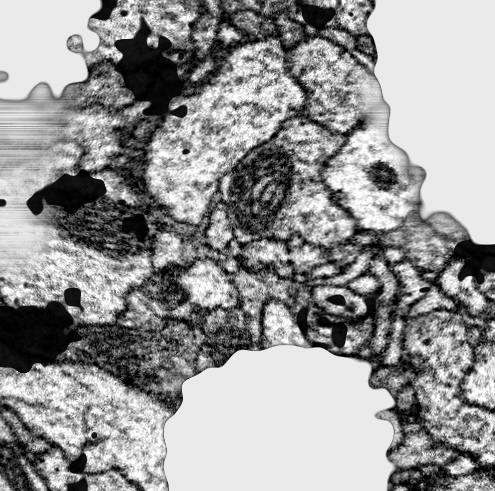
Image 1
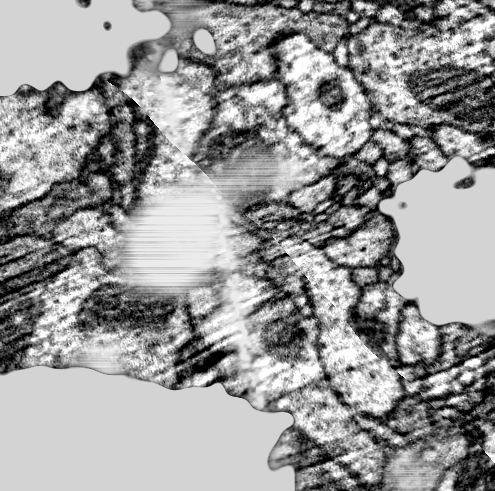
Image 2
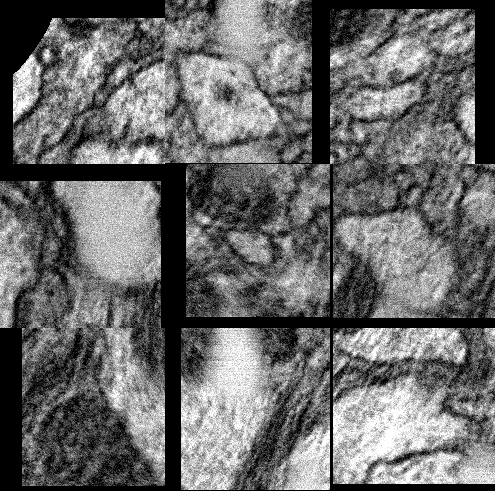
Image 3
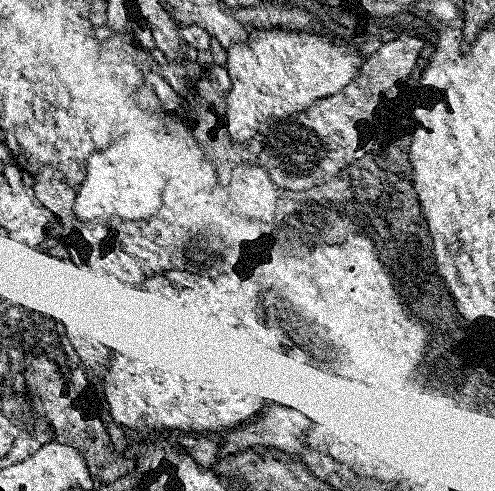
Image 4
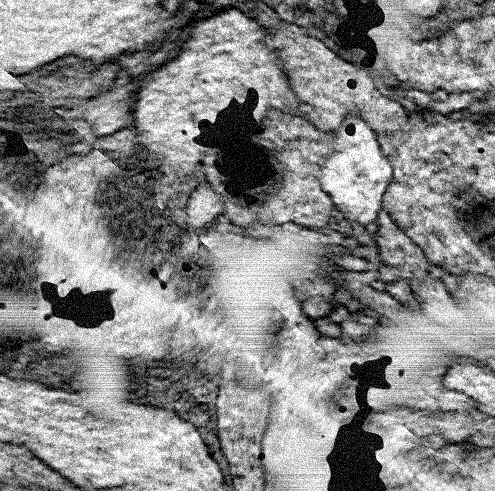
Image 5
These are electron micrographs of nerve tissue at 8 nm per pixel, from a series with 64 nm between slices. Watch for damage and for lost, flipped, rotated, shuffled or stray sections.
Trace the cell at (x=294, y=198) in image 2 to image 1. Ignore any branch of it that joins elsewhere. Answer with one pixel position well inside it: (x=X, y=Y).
(x=302, y=257)

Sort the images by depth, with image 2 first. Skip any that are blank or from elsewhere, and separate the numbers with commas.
2, 1, 3, 5, 4

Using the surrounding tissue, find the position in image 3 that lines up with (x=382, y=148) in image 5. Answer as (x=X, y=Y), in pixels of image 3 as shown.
(x=221, y=55)

